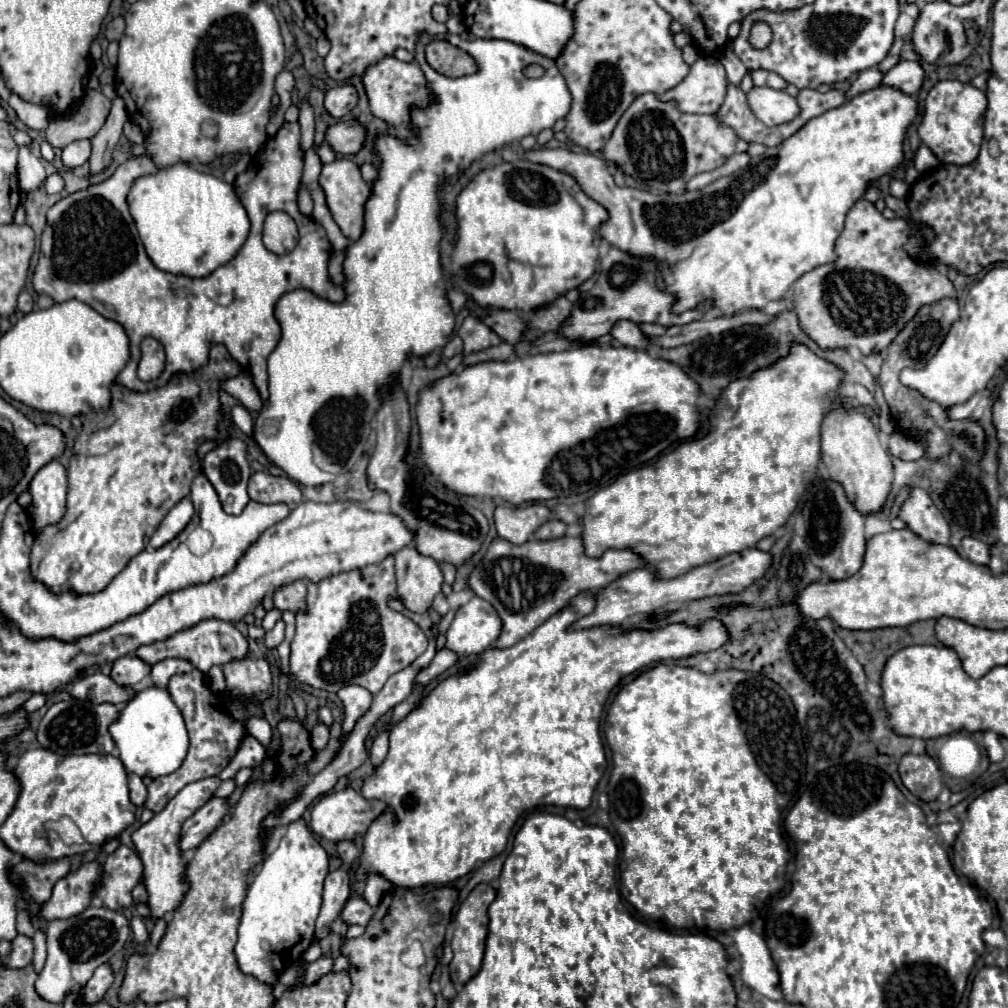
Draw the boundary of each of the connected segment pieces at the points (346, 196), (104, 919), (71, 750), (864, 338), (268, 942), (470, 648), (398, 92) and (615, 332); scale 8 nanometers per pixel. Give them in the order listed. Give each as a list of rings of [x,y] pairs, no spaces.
[[[338,158],[334,160],[332,164],[326,164],[322,168],[322,174],[320,174],[320,186],[326,194],[326,204],[328,204],[328,210],[334,218],[334,222],[340,226],[342,234],[354,242],[360,238],[362,234],[362,228],[364,228],[364,202],[368,200],[370,196],[370,184],[366,184],[360,176],[360,168],[348,160],[348,158]]]
[[[90,906],[82,914],[68,920],[52,920],[46,930],[48,958],[36,980],[36,992],[40,994],[40,998],[52,1004],[64,1004],[68,994],[80,992],[84,988],[84,984],[100,964],[110,962],[110,958],[118,950],[122,950],[128,934],[130,924],[124,914],[112,912],[108,908]]]
[[[74,698],[56,702],[48,708],[46,716],[42,718],[38,726],[38,742],[60,756],[72,756],[72,754],[108,754],[114,750],[112,736],[108,732],[108,726],[118,718],[118,708],[114,704],[92,704],[92,702],[80,702]]]
[[[862,198],[850,208],[846,216],[846,226],[836,240],[834,250],[838,254],[838,260],[834,264],[818,266],[812,272],[804,274],[800,280],[796,280],[792,290],[794,312],[800,320],[800,328],[822,350],[858,348],[864,356],[880,354],[880,350],[888,348],[888,344],[898,336],[904,324],[912,320],[912,316],[918,312],[920,306],[938,302],[942,298],[956,298],[956,290],[944,272],[914,262],[904,252],[902,246],[908,240],[908,232],[910,232],[908,222],[904,218],[888,220],[876,210],[872,202]]]
[[[304,818],[288,824],[280,846],[262,862],[262,870],[248,886],[242,902],[238,926],[236,962],[238,968],[272,986],[278,976],[302,958],[302,952],[314,942],[314,922],[322,906],[322,886],[328,876],[328,854],[308,830]]]
[[[474,596],[456,612],[454,622],[446,632],[444,648],[458,656],[476,656],[494,644],[500,630],[502,622],[492,604]]]
[[[386,56],[378,60],[376,64],[370,64],[364,74],[362,74],[362,84],[370,102],[370,110],[376,118],[382,118],[388,124],[394,126],[406,126],[412,128],[410,124],[410,104],[414,106],[428,106],[432,100],[430,90],[426,88],[426,78],[422,70],[416,64],[410,62],[400,62],[394,56]]]
[[[618,320],[610,332],[618,342],[622,342],[624,346],[632,346],[632,348],[646,348],[648,346],[648,338],[640,332],[640,328],[630,322],[630,320]]]

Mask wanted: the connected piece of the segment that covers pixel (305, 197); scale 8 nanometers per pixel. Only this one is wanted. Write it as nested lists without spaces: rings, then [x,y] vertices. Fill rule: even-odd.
[[[302,184],[298,188],[298,208],[304,216],[312,216],[312,196],[306,190],[306,186],[302,186]]]

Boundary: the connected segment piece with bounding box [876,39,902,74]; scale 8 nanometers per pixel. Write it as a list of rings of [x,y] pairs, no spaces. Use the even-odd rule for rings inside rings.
[[[896,39],[892,48],[890,48],[890,52],[888,52],[888,56],[876,66],[882,74],[886,74],[890,68],[894,68],[898,62],[900,62],[900,50],[902,50],[902,40]]]

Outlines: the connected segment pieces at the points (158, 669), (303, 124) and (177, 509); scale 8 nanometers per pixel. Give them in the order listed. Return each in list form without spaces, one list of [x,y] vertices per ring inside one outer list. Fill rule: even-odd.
[[[168,658],[164,662],[158,662],[152,666],[152,680],[156,686],[160,688],[166,688],[168,680],[174,676],[174,674],[184,674],[184,672],[192,672],[194,666],[192,662],[188,660],[182,660],[182,658]]]
[[[302,100],[298,108],[300,108],[300,118],[298,118],[300,150],[306,152],[314,146],[314,110],[312,110],[312,104],[308,100]]]
[[[190,498],[180,500],[180,502],[166,514],[166,518],[162,520],[162,524],[158,526],[158,530],[156,530],[154,536],[150,538],[148,546],[150,546],[150,548],[160,548],[160,546],[164,546],[166,542],[170,542],[176,534],[180,534],[180,532],[184,530],[184,526],[190,522],[192,514],[194,514],[194,508],[192,508]]]

